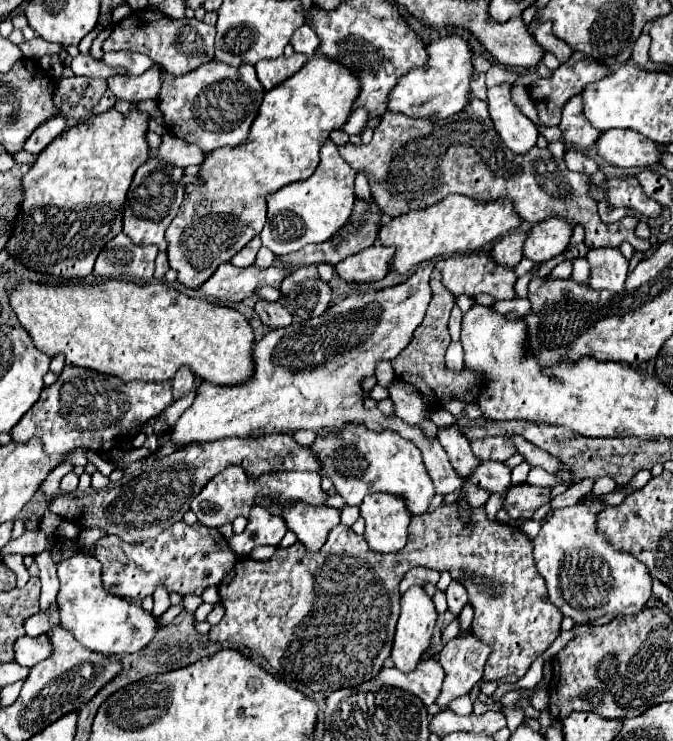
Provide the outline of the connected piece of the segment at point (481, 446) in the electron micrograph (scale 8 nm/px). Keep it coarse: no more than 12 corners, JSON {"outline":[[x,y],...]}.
{"outline":[[503,436],[471,440],[479,460],[505,462],[515,454]]}

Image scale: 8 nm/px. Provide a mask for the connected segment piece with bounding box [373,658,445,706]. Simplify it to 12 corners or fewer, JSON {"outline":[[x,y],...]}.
{"outline":[[437,660],[413,672],[381,668],[373,682],[411,692],[431,706],[445,674]]}

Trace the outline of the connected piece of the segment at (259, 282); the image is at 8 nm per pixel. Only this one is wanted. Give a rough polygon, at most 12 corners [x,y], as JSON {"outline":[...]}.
{"outline":[[221,264],[199,292],[241,302],[259,286],[279,286],[289,270]]}

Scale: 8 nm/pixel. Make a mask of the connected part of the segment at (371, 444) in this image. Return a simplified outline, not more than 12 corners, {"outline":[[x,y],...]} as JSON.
{"outline":[[345,424],[309,450],[337,494],[373,492],[423,514],[435,494],[421,452],[395,430]]}

